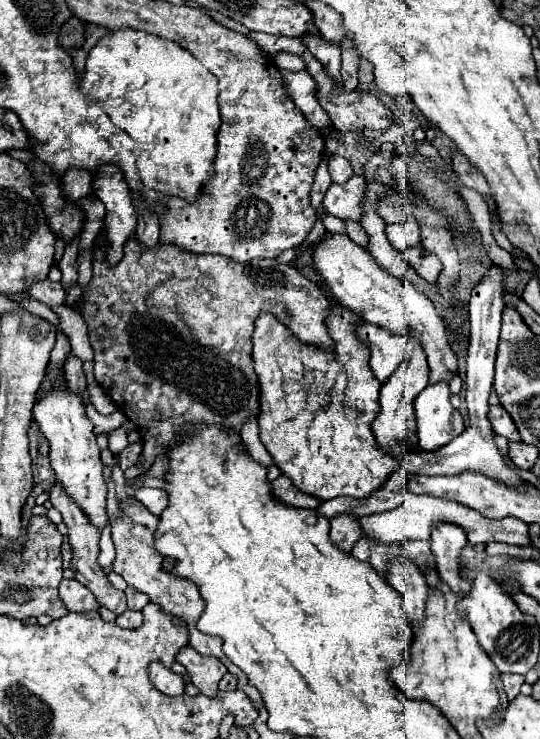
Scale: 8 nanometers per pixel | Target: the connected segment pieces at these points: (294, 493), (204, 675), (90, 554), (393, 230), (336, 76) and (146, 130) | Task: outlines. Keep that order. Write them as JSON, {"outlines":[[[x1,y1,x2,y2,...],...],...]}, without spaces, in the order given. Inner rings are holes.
{"outlines":[[[279,476,271,482,271,492,273,492,273,498,287,504,287,506,295,506,295,508,317,508,321,504,321,500,313,498,313,496,307,496,305,492,299,492,291,480,287,476]],[[189,646,181,648,177,654,177,662,181,662,191,678,191,682,199,688,205,696,217,696,219,694,219,678,227,672,227,668,217,658,201,656,199,652,191,650]],[[53,484,51,486,51,498,53,506,63,514,63,522,67,524,69,528,69,544,73,548,73,562,71,562,71,570,75,572,75,580,79,580,81,584,85,584,97,598,99,604,103,604,105,608,109,608,111,612,115,612,117,616,123,614,127,610,127,600,125,600,125,594,121,590,117,590,107,574,103,572,103,566,99,566,97,562,97,556,99,556,99,538,101,538,101,530,91,526,89,520,87,520,87,514,83,510,79,510,79,506,75,504,75,500,71,500,71,496,67,496,67,492,63,492,63,486,61,484]],[[407,216,407,220,401,224,387,224,385,234,387,234,391,246,399,252,405,252,407,248,415,248,421,244,419,222,413,216]],[[303,36,303,44,309,48,309,52,323,64,325,72,333,78,333,90,339,90,343,86,341,82,341,50,337,46,327,44,321,36]],[[123,26,117,30,107,30,107,34,89,50,81,84,89,96,105,102,105,112,115,126,149,148,149,154,143,152,137,162,141,182,159,192,159,198,181,196,185,200,195,200,201,186,207,182,207,178,211,178,217,144,215,134,221,124,215,76,173,40,163,40,163,36,151,36,149,32],[161,166,167,168,165,180,157,178]]]}

